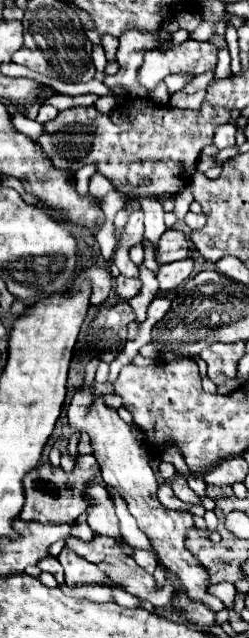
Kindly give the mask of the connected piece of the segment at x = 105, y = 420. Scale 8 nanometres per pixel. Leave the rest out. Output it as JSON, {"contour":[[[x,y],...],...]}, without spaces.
{"contour":[[[82,389],[74,395],[74,399],[68,407],[68,421],[70,421],[72,431],[86,431],[90,435],[94,457],[98,459],[98,463],[102,467],[104,483],[114,487],[118,491],[118,495],[126,501],[130,515],[138,521],[138,527],[150,539],[150,545],[156,551],[158,561],[178,577],[180,587],[184,589],[188,599],[204,603],[214,613],[222,611],[224,603],[218,597],[208,593],[210,583],[208,583],[206,569],[200,565],[200,561],[190,551],[186,551],[186,545],[184,545],[186,531],[194,525],[192,513],[166,509],[158,501],[158,497],[156,497],[158,483],[148,465],[150,455],[148,455],[146,447],[140,441],[136,441],[136,437],[132,435],[132,427],[122,421],[116,409],[108,409],[104,405],[102,397],[90,405],[90,397],[92,397],[92,389]]]}

